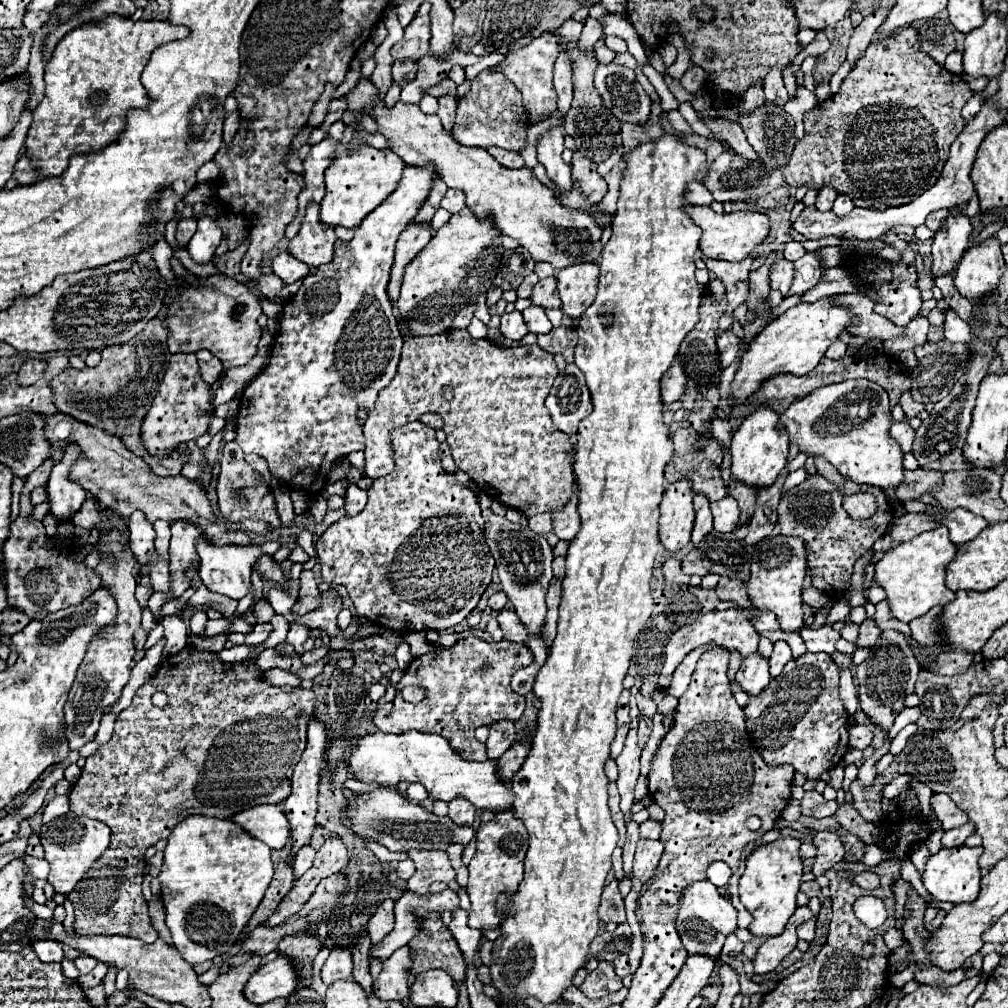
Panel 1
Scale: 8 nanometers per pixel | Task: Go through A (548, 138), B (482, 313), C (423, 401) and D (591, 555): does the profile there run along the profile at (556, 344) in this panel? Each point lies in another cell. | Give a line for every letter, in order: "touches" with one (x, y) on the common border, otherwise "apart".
A: apart
B: apart
C: touches (544, 349)
D: touches (576, 345)

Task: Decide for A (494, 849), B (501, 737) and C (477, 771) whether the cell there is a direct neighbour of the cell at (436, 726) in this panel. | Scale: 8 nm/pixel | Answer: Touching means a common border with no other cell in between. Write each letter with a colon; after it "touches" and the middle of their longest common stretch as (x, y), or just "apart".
A: apart
B: touches (503, 719)
C: touches (439, 735)

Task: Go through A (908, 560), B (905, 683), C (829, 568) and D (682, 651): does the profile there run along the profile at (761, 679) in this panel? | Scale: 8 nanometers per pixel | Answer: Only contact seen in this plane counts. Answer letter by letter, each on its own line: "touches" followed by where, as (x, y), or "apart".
A: apart
B: apart
C: apart
D: touches (749, 655)

